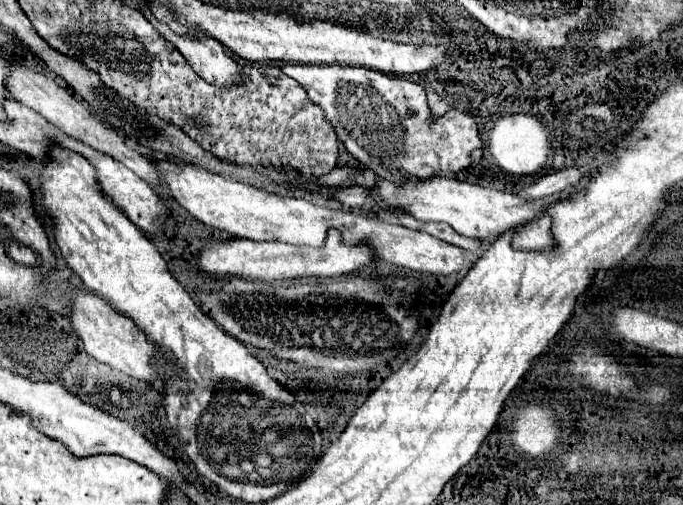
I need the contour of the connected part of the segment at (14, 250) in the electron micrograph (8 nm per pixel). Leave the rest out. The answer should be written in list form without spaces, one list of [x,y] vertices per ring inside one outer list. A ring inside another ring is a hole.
[[[10,243],[10,257],[20,263],[20,265],[32,265],[38,263],[36,253],[32,249],[28,249],[26,245],[18,245],[18,243]]]

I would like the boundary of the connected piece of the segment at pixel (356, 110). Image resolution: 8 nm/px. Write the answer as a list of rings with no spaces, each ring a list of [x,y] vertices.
[[[288,63],[282,71],[306,89],[312,103],[322,107],[324,117],[336,129],[348,153],[382,179],[400,181],[408,175],[420,179],[432,175],[454,177],[454,173],[470,167],[470,151],[482,147],[476,121],[458,109],[450,109],[432,123],[424,87],[408,79],[352,65]]]

